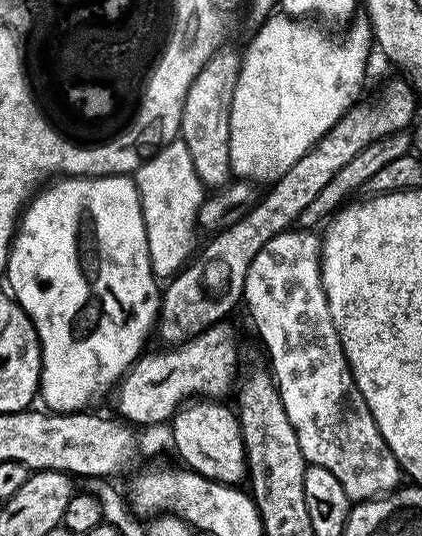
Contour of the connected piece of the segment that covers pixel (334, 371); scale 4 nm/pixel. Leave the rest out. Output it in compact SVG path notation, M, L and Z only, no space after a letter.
M288 229L270 239L249 265L242 302L245 307L247 303L255 331L271 358L269 370L285 405L285 413L297 433L297 445L301 445L301 453L308 464L329 469L329 473L341 481L341 489L345 489L352 501L378 499L400 486L401 468L385 437L381 437L381 429L377 429L377 421L373 421L365 397L361 397L348 372L337 329L333 329L333 317L329 317L329 301L325 297L319 268L321 239L315 234L311 229Z

